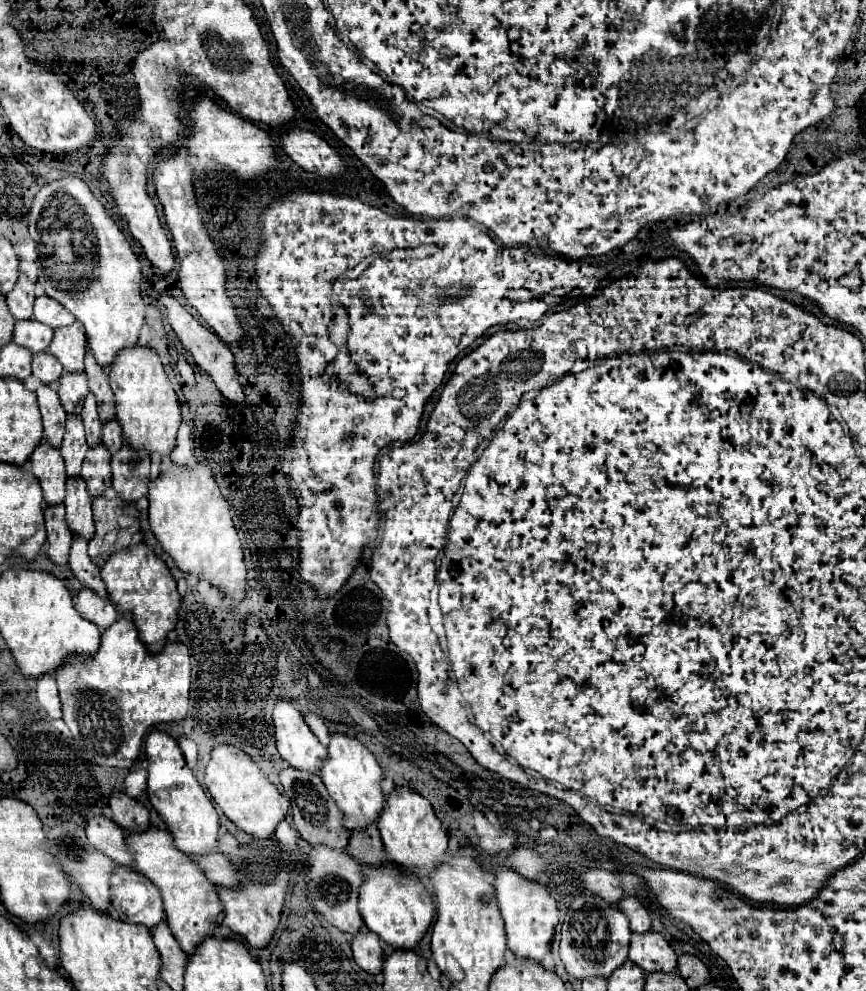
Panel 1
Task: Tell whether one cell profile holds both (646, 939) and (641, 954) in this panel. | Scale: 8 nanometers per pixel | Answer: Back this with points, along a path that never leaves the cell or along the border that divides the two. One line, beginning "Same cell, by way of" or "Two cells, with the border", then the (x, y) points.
Same cell, by way of (646, 953)

